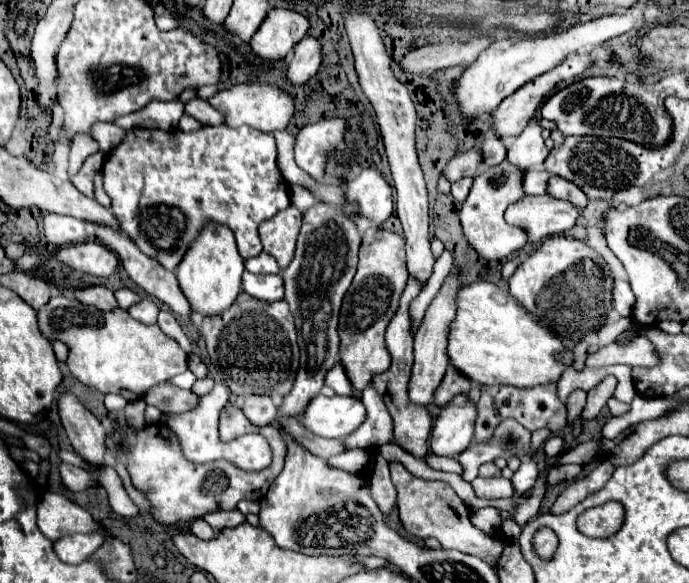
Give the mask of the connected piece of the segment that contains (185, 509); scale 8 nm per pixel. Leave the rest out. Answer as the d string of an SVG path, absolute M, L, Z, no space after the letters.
M229 402L219 416L219 438L223 442L231 442L247 432L259 432L267 438L273 460L267 468L261 472L245 472L227 460L213 460L213 464L193 464L185 460L181 452L181 444L177 436L169 430L165 422L149 424L141 430L137 430L137 444L127 454L127 472L131 476L133 486L149 500L151 504L151 516L155 522L163 526L177 526L185 522L193 522L197 518L203 518L209 512L217 510L233 510L237 508L239 500L257 500L263 494L267 494L271 482L277 478L277 474L283 470L283 460L287 454L287 448L277 432L275 426L253 426L247 416L241 412L235 402Z

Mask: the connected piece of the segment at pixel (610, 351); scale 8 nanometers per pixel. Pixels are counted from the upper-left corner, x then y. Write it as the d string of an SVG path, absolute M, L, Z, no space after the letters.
M637 334L627 342L611 342L599 352L587 356L587 366L609 366L609 364L627 364L627 366L657 366L659 354L655 352L647 336Z

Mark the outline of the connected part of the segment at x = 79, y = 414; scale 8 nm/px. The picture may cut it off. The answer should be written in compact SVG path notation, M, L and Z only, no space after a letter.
M69 392L59 398L59 416L75 452L101 466L105 460L105 426Z

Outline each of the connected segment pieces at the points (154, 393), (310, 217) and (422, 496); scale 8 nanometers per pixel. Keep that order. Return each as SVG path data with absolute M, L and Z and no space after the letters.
M161 382L149 392L145 392L143 400L151 406L157 406L163 414L179 414L185 410L191 410L197 406L199 396L195 396L191 390L183 390L171 382Z
M317 202L303 214L303 226L297 240L297 252L293 262L285 268L285 300L291 306L297 328L297 344L301 350L299 370L293 382L293 390L283 398L279 412L283 416L299 418L305 412L305 404L313 400L323 388L325 374L339 362L339 308L357 270L357 252L361 236L355 222L331 208L325 202Z
M389 462L389 470L391 470L391 480L397 488L399 518L409 534L417 538L435 536L443 548L455 548L465 554L481 556L489 564L497 564L503 550L503 540L495 536L485 536L481 530L473 528L473 524L469 522L469 508L461 502L461 498L447 482L415 478L411 472L405 470L401 462Z

